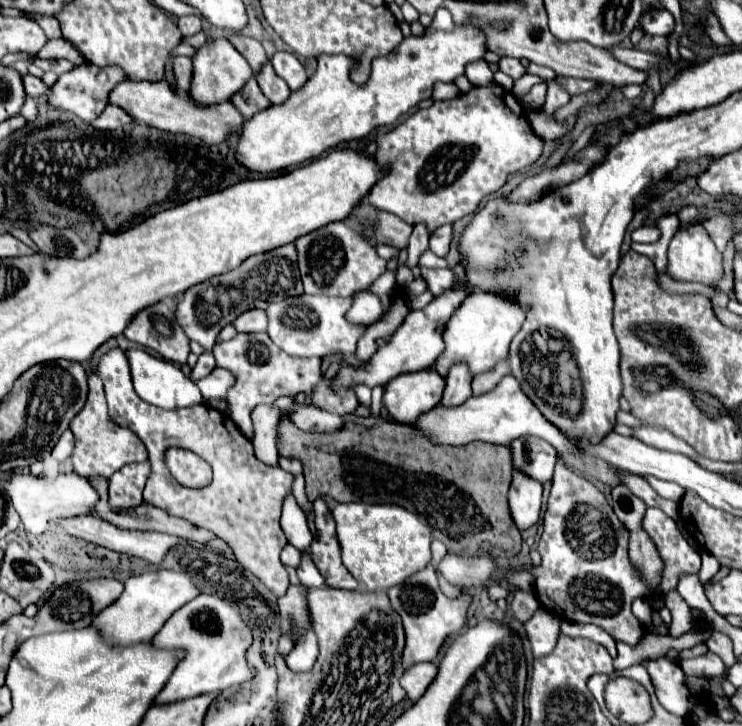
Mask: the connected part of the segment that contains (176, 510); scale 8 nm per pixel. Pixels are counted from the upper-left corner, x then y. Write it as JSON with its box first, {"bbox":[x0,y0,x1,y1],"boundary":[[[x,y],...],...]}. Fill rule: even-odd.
{"bbox":[99,349,293,599],"boundary":[[[111,349],[107,355],[103,355],[99,363],[99,377],[105,383],[111,421],[135,431],[149,451],[151,475],[143,491],[143,501],[167,511],[173,517],[181,517],[193,525],[211,529],[231,547],[243,569],[251,571],[277,599],[283,597],[289,589],[289,575],[279,561],[279,553],[287,545],[279,517],[283,499],[291,491],[293,475],[281,467],[263,465],[255,457],[251,441],[245,439],[245,435],[239,433],[233,423],[229,431],[229,419],[217,409],[195,405],[163,411],[139,399],[131,383],[129,363],[123,349]],[[169,447],[189,449],[203,457],[213,467],[213,483],[203,489],[185,489],[179,485],[163,461]]]}

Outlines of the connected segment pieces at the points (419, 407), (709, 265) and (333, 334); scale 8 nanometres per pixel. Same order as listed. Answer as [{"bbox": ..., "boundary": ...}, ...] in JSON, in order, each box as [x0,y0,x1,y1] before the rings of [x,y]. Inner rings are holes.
[{"bbox":[385,369,445,425],"boundary":[[[431,369],[399,375],[385,387],[385,407],[397,423],[411,425],[421,413],[441,401],[443,389],[445,379]]]},{"bbox":[669,225,723,285],"boundary":[[[701,225],[681,229],[669,243],[669,275],[677,281],[715,285],[723,275],[723,259]]]},{"bbox":[267,295,365,368],"boundary":[[[301,295],[301,297],[285,299],[267,309],[267,319],[269,319],[267,335],[279,349],[283,349],[291,357],[325,357],[329,353],[341,351],[347,359],[347,365],[358,368],[364,362],[355,357],[355,343],[363,335],[365,327],[355,327],[345,321],[345,313],[349,307],[351,307],[351,297],[343,299],[343,297],[323,297],[323,295]],[[295,307],[311,309],[311,313],[315,313],[317,323],[311,323],[309,327],[299,327],[295,323],[287,323],[287,319],[293,317],[291,309],[295,309]]]}]

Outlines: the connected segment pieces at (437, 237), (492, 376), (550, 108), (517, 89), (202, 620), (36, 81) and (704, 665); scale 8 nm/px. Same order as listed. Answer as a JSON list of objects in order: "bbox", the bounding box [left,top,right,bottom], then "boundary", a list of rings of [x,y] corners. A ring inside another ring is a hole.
[{"bbox":[429,225,453,257],"boundary":[[[443,225],[441,229],[437,229],[437,231],[431,235],[431,245],[429,245],[429,249],[431,249],[435,255],[445,257],[445,255],[449,253],[451,239],[453,239],[453,227],[451,227],[451,225]]]},{"bbox":[471,360,510,396],"boundary":[[[502,360],[491,371],[475,376],[471,384],[473,396],[489,392],[507,374],[510,374],[509,365],[507,360]]]},{"bbox":[543,81,571,115],"boundary":[[[551,81],[551,83],[547,85],[547,101],[545,101],[545,105],[543,105],[543,113],[553,115],[553,111],[555,111],[557,107],[565,105],[569,99],[571,99],[571,95],[569,95],[557,81]]]},{"bbox":[513,73,543,95],"boundary":[[[525,73],[521,79],[517,79],[517,81],[515,81],[515,85],[513,85],[513,93],[517,93],[517,95],[527,93],[535,83],[543,83],[543,79],[541,79],[541,77],[537,77],[537,75]]]},{"bbox":[153,587,253,703],"boundary":[[[205,587],[200,591],[201,595],[197,599],[175,611],[173,617],[167,619],[163,629],[153,637],[155,645],[159,645],[161,649],[187,649],[185,659],[179,661],[175,673],[159,693],[157,703],[171,703],[201,693],[223,691],[253,677],[245,661],[245,651],[253,643],[253,631],[229,603],[217,597],[213,587]]]},{"bbox":[23,75,51,97],"boundary":[[[23,75],[23,89],[27,89],[27,95],[29,97],[39,97],[39,95],[47,95],[51,91],[51,87],[47,87],[39,77],[33,77],[33,75]]]},{"bbox":[681,653,725,679],"boundary":[[[705,653],[701,657],[695,659],[681,659],[681,669],[685,671],[685,675],[693,675],[693,677],[703,677],[703,679],[711,679],[723,673],[725,665],[719,659],[719,655],[715,653]]]}]

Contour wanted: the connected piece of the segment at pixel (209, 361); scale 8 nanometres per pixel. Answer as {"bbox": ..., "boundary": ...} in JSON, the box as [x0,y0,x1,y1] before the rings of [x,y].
{"bbox":[189,351,215,383],"boundary":[[[205,351],[203,355],[199,355],[199,361],[189,379],[195,383],[195,381],[199,381],[199,377],[207,377],[207,373],[211,373],[213,369],[215,369],[215,357],[211,351]]]}

